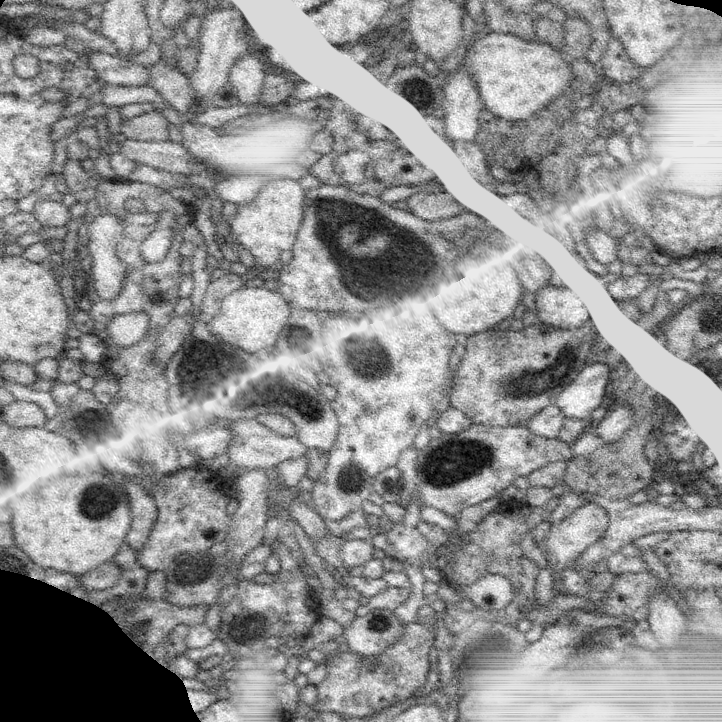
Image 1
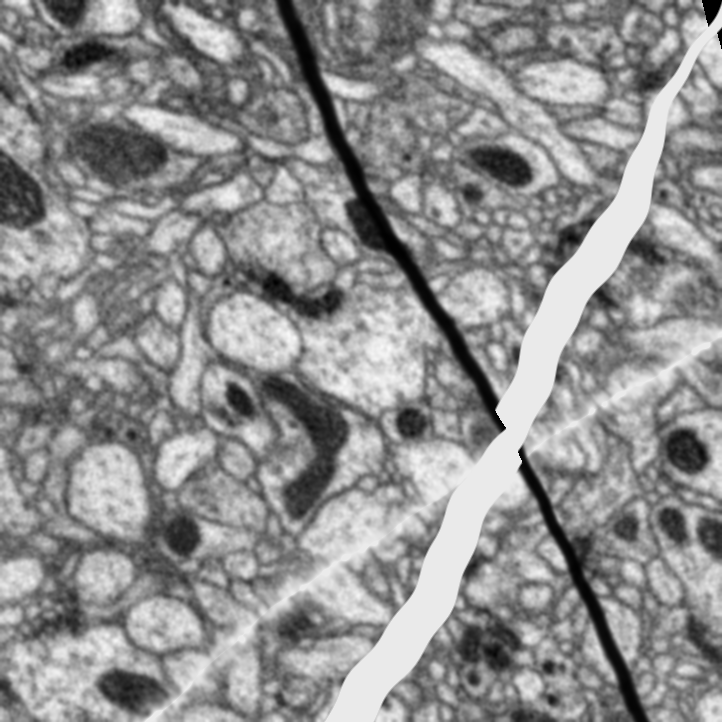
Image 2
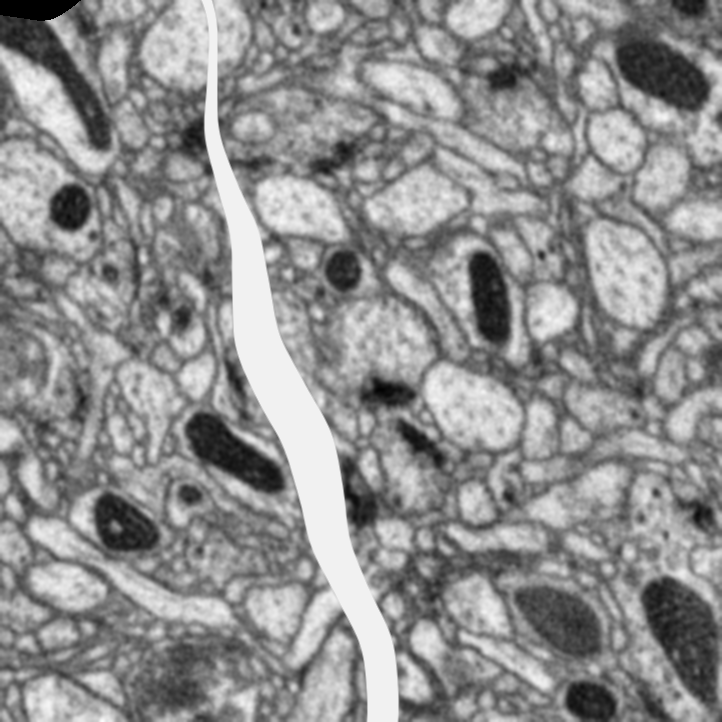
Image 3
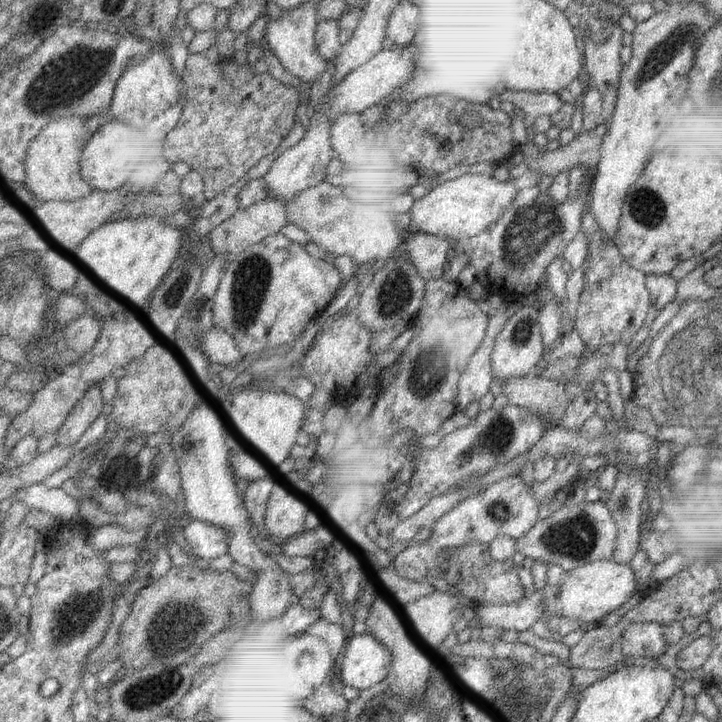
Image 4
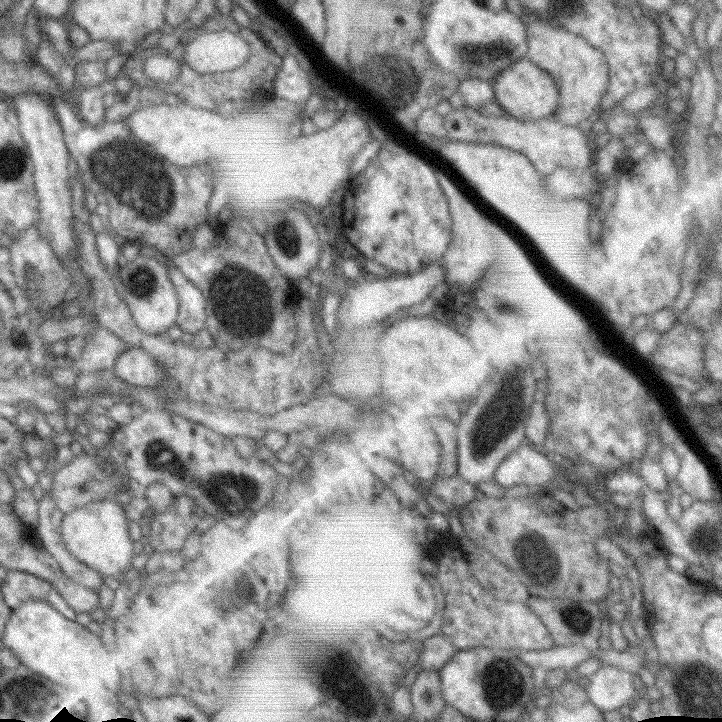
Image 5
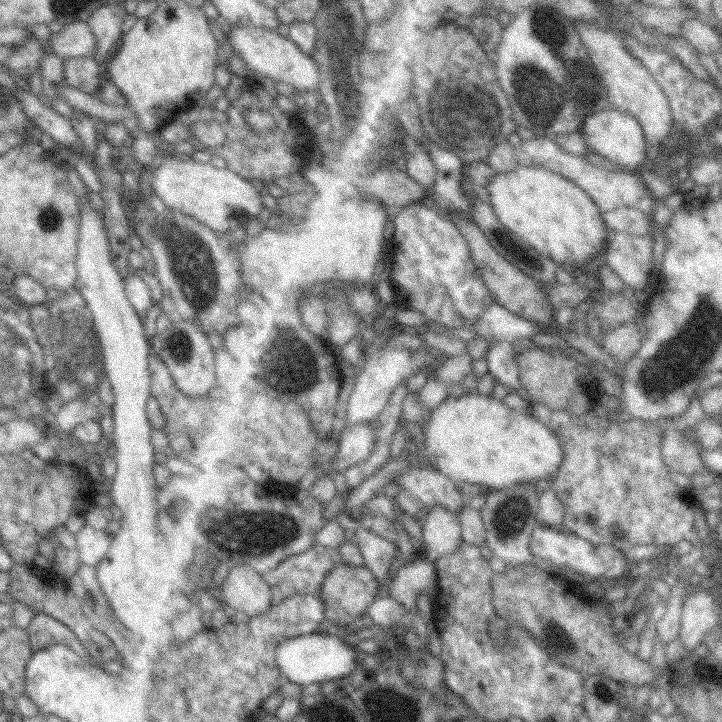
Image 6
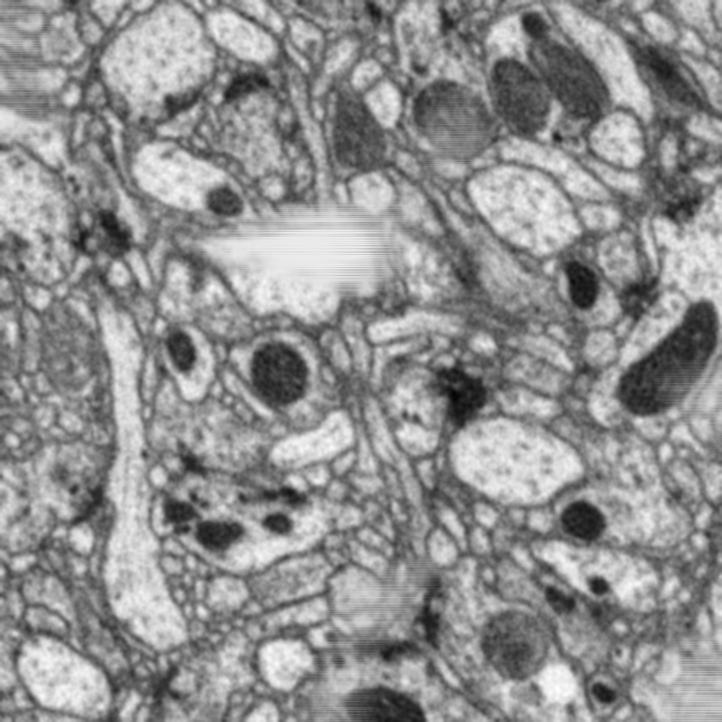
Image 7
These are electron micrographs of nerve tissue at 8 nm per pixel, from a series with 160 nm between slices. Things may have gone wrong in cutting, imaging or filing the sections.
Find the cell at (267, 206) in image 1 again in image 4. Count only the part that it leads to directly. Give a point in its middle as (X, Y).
(345, 228)

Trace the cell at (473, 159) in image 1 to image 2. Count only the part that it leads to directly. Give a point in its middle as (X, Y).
(185, 388)

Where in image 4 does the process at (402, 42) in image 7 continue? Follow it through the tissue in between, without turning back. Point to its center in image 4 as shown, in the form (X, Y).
(232, 119)

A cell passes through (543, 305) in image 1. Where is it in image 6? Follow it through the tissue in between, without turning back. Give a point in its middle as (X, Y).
(440, 536)

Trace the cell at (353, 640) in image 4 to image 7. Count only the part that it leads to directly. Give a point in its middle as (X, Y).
(283, 663)

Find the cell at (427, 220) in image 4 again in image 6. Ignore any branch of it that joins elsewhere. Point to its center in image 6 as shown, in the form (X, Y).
(221, 199)

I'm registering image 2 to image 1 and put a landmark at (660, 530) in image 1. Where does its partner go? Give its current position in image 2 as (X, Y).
(276, 36)

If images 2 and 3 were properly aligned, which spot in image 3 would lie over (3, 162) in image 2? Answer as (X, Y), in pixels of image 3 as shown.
(666, 636)

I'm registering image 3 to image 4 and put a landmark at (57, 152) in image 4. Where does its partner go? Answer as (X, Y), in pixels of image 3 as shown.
(665, 136)

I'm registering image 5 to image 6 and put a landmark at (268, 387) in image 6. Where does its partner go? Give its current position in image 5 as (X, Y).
(228, 336)

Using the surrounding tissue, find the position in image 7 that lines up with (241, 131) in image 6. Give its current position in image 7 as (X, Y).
(243, 125)

